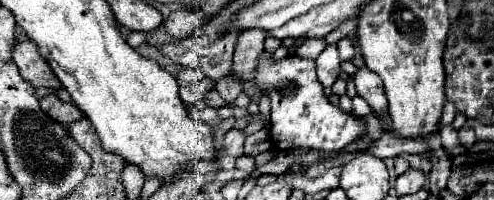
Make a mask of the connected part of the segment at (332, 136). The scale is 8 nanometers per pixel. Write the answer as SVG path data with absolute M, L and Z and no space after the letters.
M264 51L258 57L252 83L270 97L272 103L272 127L270 137L274 147L288 149L314 149L314 151L340 151L348 143L360 139L366 131L362 117L348 115L340 107L332 105L324 95L324 87L316 79L316 65L312 59L302 59L298 55L272 61Z

